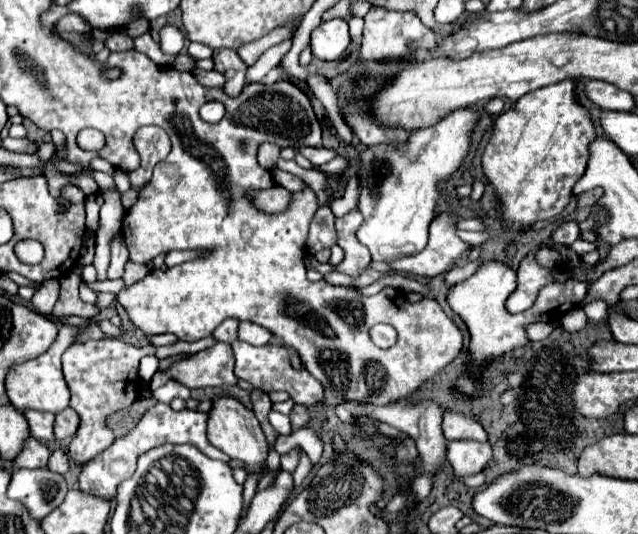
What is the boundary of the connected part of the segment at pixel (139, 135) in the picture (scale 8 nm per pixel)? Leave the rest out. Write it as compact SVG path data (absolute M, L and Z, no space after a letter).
M145 126L136 132L134 145L141 157L141 165L137 171L130 172L128 176L131 187L137 189L151 179L155 165L169 154L171 141L164 129Z

